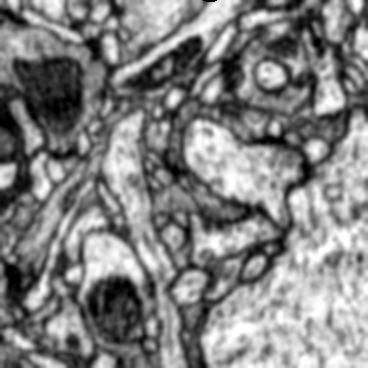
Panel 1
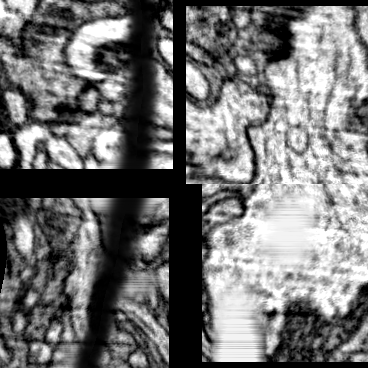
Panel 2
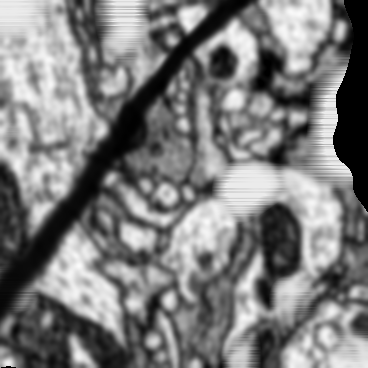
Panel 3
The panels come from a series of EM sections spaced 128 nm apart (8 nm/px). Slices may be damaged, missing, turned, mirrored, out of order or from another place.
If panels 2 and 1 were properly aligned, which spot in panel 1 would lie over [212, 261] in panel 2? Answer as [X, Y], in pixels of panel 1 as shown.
[231, 312]

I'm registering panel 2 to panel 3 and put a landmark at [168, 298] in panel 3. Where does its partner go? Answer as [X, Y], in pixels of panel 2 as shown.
[148, 297]

